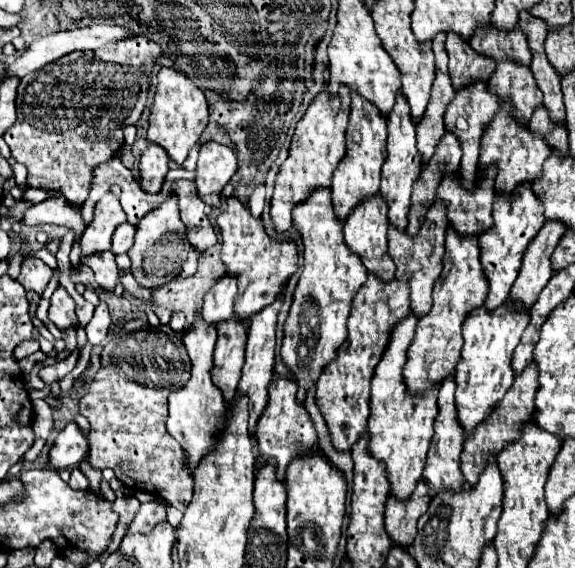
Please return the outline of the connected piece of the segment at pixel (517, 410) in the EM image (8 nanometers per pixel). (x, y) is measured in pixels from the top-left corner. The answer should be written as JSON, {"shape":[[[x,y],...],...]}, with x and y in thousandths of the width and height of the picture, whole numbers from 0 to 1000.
{"shape":[[[922,637],[922,644],[915,644],[915,651],[894,665],[894,680],[887,680],[887,687],[880,690],[880,701],[873,701],[870,715],[859,718],[859,729],[852,729],[852,736],[845,736],[845,743],[838,743],[838,750],[831,750],[831,757],[824,757],[824,764],[817,764],[817,771],[807,775],[803,831],[817,856],[831,849],[831,838],[842,827],[849,803],[866,799],[883,778],[901,771],[901,754],[915,739],[922,739],[929,729],[929,694],[932,690],[936,690],[936,644],[929,644],[929,637]]]}

